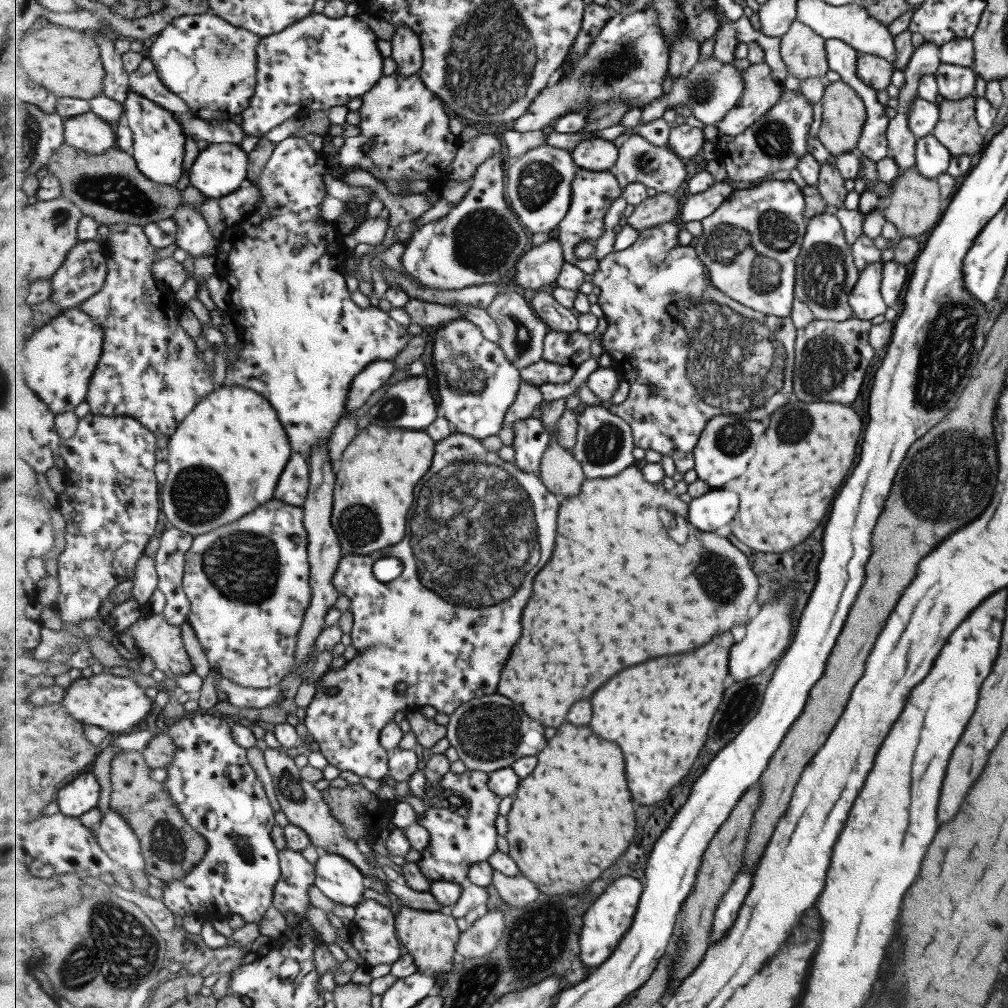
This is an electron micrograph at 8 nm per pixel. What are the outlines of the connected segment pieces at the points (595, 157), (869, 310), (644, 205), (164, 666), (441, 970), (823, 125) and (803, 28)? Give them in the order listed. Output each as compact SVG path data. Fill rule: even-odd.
M589 138L572 151L574 161L591 171L609 171L619 158L619 148L607 138Z
M881 261L872 262L865 265L858 274L858 279L847 297L853 319L869 321L888 309L880 295L881 269Z
M659 193L645 199L636 207L629 208L623 222L641 232L675 220L682 212L681 208L677 196L670 193Z
M142 608L141 616L124 634L132 636L137 646L150 656L156 668L168 678L181 678L193 672L193 664L185 650L181 628L169 624L162 613L152 613Z
M402 906L396 915L396 933L405 948L405 952L413 955L418 966L418 972L425 972L427 968L435 974L445 974L453 970L453 954L460 941L462 931L459 930L455 917L450 912L419 910Z
M838 80L824 84L820 101L821 123L819 124L816 138L819 139L823 148L833 157L855 151L861 127L866 122L866 113L860 96L857 96L855 91L847 86L847 84Z
M793 21L787 32L780 36L779 55L785 65L787 76L801 81L806 78L825 76L825 52L823 38L805 23Z

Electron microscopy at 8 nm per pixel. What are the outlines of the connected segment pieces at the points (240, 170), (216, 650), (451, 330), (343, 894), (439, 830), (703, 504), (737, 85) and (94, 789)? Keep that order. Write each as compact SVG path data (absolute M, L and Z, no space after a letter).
M230 142L210 143L194 160L190 168L190 185L198 189L207 198L220 199L236 193L248 184L249 157L238 144Z
M275 498L253 510L245 518L227 525L207 534L195 535L193 545L187 552L183 587L192 605L189 623L208 658L210 667L217 669L223 678L245 688L271 688L279 684L295 667L300 632L304 628L304 620L313 600L313 588L310 583L312 565L308 556L309 534L304 524L304 507L293 506Z
M455 318L451 322L445 322L435 328L431 346L433 346L432 358L435 362L435 371L439 376L438 393L439 406L443 408L443 416L451 433L461 431L483 439L495 436L501 432L506 422L506 414L517 400L522 383L522 374L506 356L498 343L485 338L481 328L473 325L466 318Z
M321 853L316 866L315 885L329 899L357 907L367 890L367 877L343 855Z
M468 770L463 774L449 771L435 785L438 791L461 799L461 806L443 809L438 799L425 801L427 809L417 821L431 833L431 842L417 862L424 875L432 882L446 880L463 886L468 878L468 870L478 862L489 860L497 848L497 816L501 797L489 786L490 773Z
M712 490L692 499L687 523L703 532L715 532L727 526L739 512L739 496L728 490Z
M713 54L708 60L699 60L695 68L685 78L679 76L677 80L673 81L668 94L664 94L660 99L653 101L651 106L642 110L642 118L637 126L659 120L667 110L681 105L686 113L691 113L704 125L717 127L729 115L729 111L733 111L738 106L744 92L743 71L737 70L737 66L733 62L729 62L729 64L719 62Z
M92 772L80 774L58 793L60 813L79 818L99 804L99 780Z

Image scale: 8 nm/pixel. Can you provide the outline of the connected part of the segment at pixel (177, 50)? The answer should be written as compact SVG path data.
M211 12L177 16L149 48L147 58L157 66L161 81L196 112L223 112L223 118L242 115L257 88L257 47L262 37L250 30L233 26Z

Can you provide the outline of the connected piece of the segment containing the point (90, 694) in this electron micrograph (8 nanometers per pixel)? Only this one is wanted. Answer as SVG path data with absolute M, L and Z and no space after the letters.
M100 673L92 675L90 678L77 679L65 689L63 697L63 704L68 708L68 713L80 720L85 725L93 724L93 726L100 726L109 732L125 732L125 730L133 730L137 728L151 712L153 700L145 694L145 690L135 683L130 677L121 678L121 676L113 676L113 674Z

